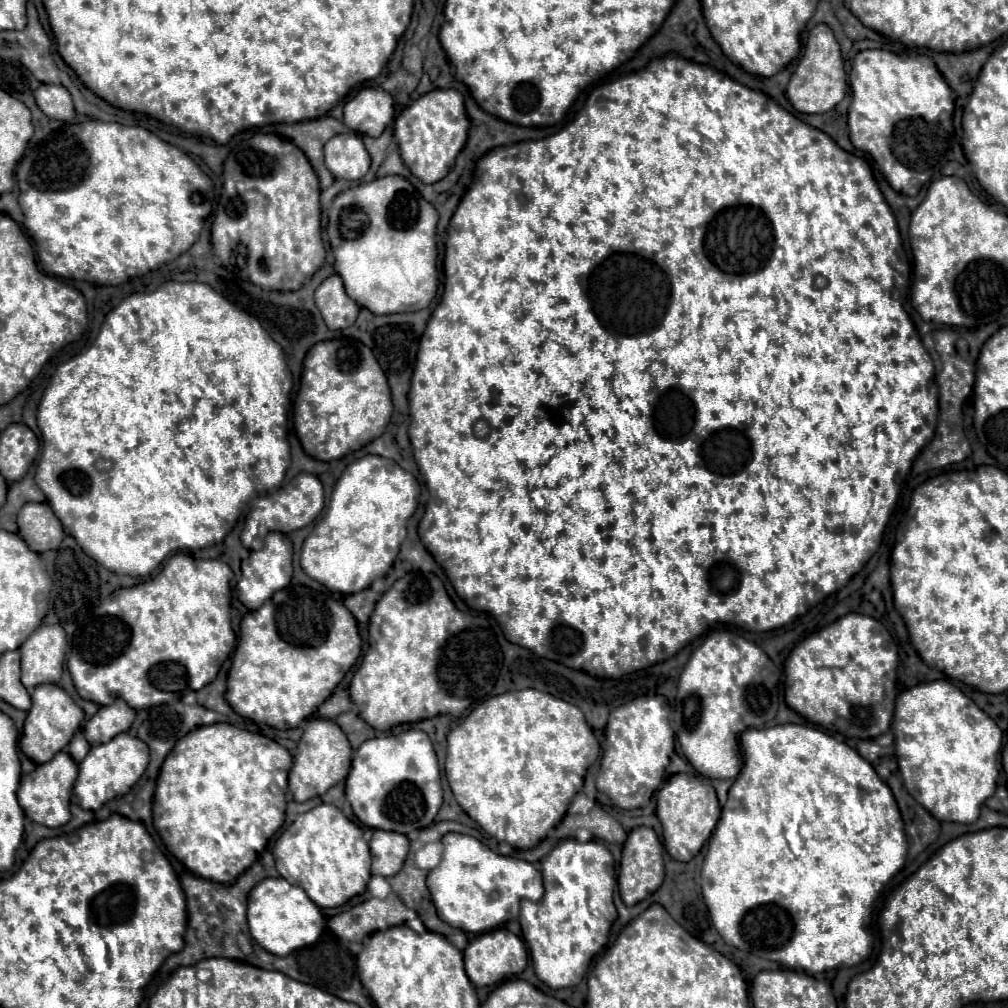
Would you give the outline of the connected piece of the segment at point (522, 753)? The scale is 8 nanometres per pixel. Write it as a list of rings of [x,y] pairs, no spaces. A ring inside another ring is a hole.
[[[535,689],[509,691],[477,705],[447,737],[445,773],[451,791],[465,813],[491,837],[517,849],[535,847],[555,827],[575,793],[583,787],[587,767],[600,756],[601,747],[579,707]]]

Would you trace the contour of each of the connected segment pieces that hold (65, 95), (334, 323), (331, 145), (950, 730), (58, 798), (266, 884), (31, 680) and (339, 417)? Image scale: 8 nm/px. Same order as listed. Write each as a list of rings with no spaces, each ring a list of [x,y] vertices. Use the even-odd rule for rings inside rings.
[[[39,85],[39,89],[35,91],[35,101],[39,109],[51,119],[71,121],[75,115],[71,95],[63,85]]]
[[[339,275],[327,277],[315,291],[315,305],[321,311],[329,329],[345,329],[355,323],[359,305],[345,293]]]
[[[355,133],[335,135],[325,143],[325,165],[337,179],[357,181],[369,171],[369,153]]]
[[[933,681],[899,694],[893,717],[893,735],[903,783],[915,801],[919,801],[937,821],[973,823],[979,817],[981,805],[995,793],[997,787],[997,755],[1001,751],[1003,733],[995,721],[987,713],[981,713],[971,699],[949,681]]]
[[[59,751],[51,761],[37,765],[35,771],[21,777],[21,785],[17,791],[19,805],[23,807],[25,815],[35,823],[45,827],[61,827],[71,817],[69,799],[71,799],[75,779],[77,779],[77,763],[71,759],[71,755],[67,755],[65,751]]]
[[[269,877],[255,885],[249,893],[247,923],[251,937],[263,949],[273,955],[289,955],[291,951],[311,945],[315,939],[319,939],[325,927],[325,917],[301,887],[287,883],[283,877]]]
[[[41,625],[19,651],[21,683],[25,689],[61,679],[65,659],[65,631],[61,625]]]
[[[357,339],[319,341],[303,361],[301,385],[293,403],[293,423],[307,455],[331,461],[377,439],[393,413],[387,377],[375,355]]]

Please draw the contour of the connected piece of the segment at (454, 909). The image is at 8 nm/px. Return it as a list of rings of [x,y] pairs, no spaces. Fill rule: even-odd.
[[[445,833],[441,843],[441,863],[429,871],[427,887],[437,915],[451,927],[465,933],[485,933],[517,919],[521,899],[539,901],[543,897],[543,877],[535,865],[515,857],[503,857],[475,837],[461,833]]]

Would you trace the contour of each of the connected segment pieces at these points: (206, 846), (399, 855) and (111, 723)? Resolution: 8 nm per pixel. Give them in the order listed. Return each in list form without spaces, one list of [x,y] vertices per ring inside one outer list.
[[[229,723],[203,725],[187,733],[165,757],[157,789],[153,797],[153,825],[165,847],[185,867],[211,883],[235,883],[263,853],[267,841],[283,825],[287,793],[287,773],[291,769],[291,753],[273,739],[233,727]]]
[[[373,829],[371,841],[371,875],[383,875],[391,877],[401,871],[405,857],[409,853],[409,839],[405,835],[393,833],[393,831],[379,831]]]
[[[115,699],[111,705],[101,707],[83,727],[85,739],[93,745],[107,743],[115,735],[125,733],[135,719],[135,709],[131,709],[123,699]]]

